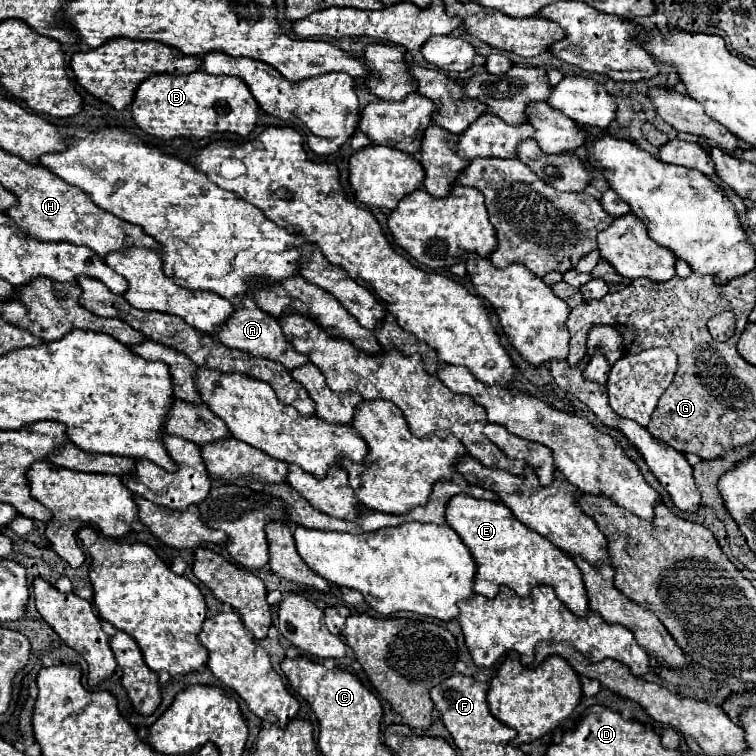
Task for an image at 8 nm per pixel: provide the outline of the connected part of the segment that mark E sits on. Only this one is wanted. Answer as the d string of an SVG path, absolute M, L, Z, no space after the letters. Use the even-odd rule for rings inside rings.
M458 494L456 498L452 498L452 502L448 502L448 524L456 530L456 534L474 556L474 562L478 566L478 574L474 580L476 594L494 598L500 586L508 586L524 598L536 586L552 586L558 600L564 602L566 608L576 616L586 618L590 614L582 572L574 564L574 560L550 540L522 524L506 504L476 500L472 496Z

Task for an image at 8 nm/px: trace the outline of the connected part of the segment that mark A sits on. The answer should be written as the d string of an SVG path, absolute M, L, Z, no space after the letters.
M248 294L248 298L244 298L244 306L242 306L242 308L236 308L236 314L232 316L232 322L228 322L228 326L224 326L224 330L220 330L218 338L220 338L220 342L224 342L228 348L242 350L242 352L246 352L246 354L250 354L250 356L262 356L262 358L276 360L276 362L284 364L290 372L292 372L294 368L298 368L298 366L308 364L308 358L304 358L304 354L300 354L300 352L296 352L296 350L292 348L292 344L286 340L278 318L274 318L274 316L270 316L268 312L260 310L250 294Z

